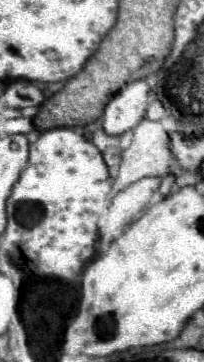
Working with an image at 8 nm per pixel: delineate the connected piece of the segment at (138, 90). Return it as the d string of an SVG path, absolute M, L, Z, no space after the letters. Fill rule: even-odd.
M145 81L127 83L111 97L99 119L99 127L107 135L123 135L139 125L149 105L149 85Z

